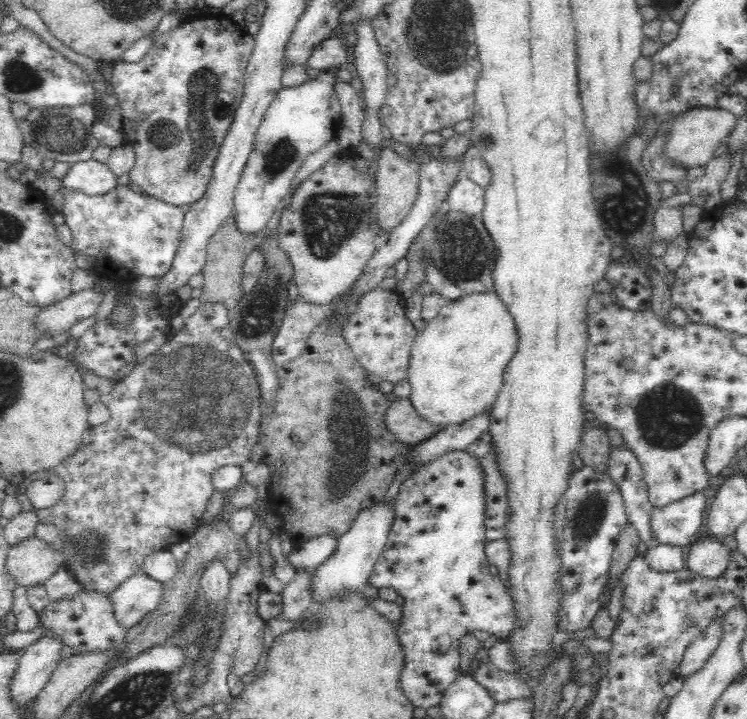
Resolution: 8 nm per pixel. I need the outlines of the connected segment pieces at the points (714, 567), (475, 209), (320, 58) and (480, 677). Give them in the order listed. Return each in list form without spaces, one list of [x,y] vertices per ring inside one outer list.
[[[711,537],[691,545],[685,566],[702,577],[718,578],[728,568],[730,558],[731,550]]]
[[[464,174],[460,175],[447,195],[448,210],[466,216],[481,214],[484,206],[484,190]]]
[[[330,39],[313,50],[307,60],[307,65],[315,73],[330,69],[337,70],[350,62],[351,58],[352,52],[346,47],[342,39]]]
[[[490,661],[480,662],[476,670],[470,669],[468,673],[488,691],[490,698],[496,703],[518,698],[528,699],[533,694],[532,687],[512,673],[494,667]]]

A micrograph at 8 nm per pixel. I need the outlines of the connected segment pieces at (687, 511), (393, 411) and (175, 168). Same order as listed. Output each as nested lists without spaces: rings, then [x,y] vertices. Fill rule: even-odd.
[[[702,489],[666,506],[654,507],[651,526],[655,543],[690,545],[702,526],[706,502],[706,489]]]
[[[391,397],[390,404],[386,408],[386,414],[384,414],[384,425],[398,442],[410,446],[434,436],[436,432],[443,429],[420,419],[420,415],[416,413],[407,399],[395,399],[393,397]]]
[[[194,11],[189,17],[183,18],[177,27],[158,37],[153,43],[153,48],[149,49],[140,61],[127,63],[120,60],[112,65],[112,96],[116,97],[117,106],[120,107],[123,118],[120,131],[123,133],[124,144],[130,145],[135,154],[135,165],[132,166],[128,174],[129,182],[134,182],[140,188],[140,193],[176,206],[192,204],[204,194],[212,174],[212,165],[214,164],[216,155],[220,150],[229,126],[232,124],[232,120],[234,120],[240,99],[243,97],[244,73],[254,48],[255,41],[253,36],[236,26],[232,15],[217,14],[211,11]]]

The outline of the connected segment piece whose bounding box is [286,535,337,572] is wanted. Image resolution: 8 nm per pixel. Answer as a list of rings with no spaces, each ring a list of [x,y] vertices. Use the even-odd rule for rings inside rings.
[[[322,536],[308,539],[302,545],[287,554],[286,560],[297,572],[306,568],[314,568],[326,560],[336,546],[336,537]]]

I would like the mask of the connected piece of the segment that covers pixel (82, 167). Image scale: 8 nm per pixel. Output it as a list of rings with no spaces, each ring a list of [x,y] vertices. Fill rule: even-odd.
[[[93,158],[71,163],[59,183],[60,188],[49,198],[52,211],[60,211],[64,204],[64,195],[69,191],[94,196],[107,194],[118,186],[117,176],[110,172],[105,163]]]

